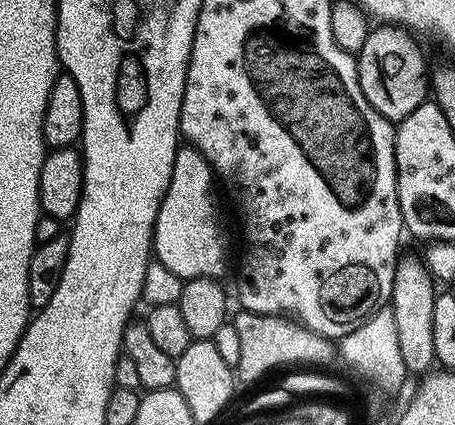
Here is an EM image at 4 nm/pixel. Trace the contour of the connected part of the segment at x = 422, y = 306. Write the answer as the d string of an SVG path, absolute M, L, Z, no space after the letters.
M406 254L396 259L390 313L394 320L394 328L398 331L398 348L402 348L405 371L412 373L413 370L416 376L420 376L431 371L436 362L434 300L438 293L438 282L419 257L416 259L414 255Z

